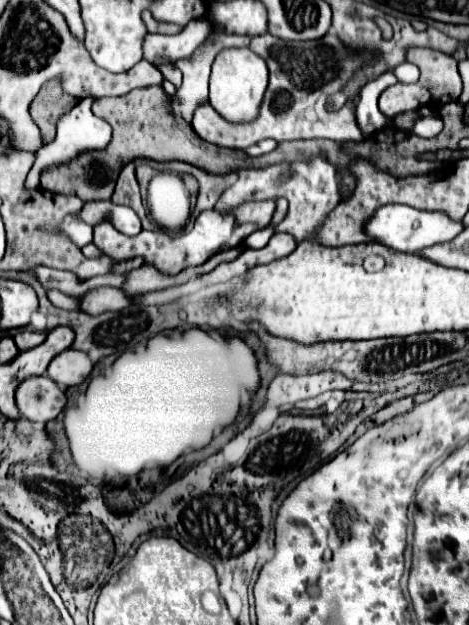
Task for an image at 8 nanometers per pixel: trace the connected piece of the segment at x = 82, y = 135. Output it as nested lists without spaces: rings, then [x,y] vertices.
[[[93,97],[84,98],[82,101],[71,108],[71,112],[65,112],[59,120],[57,120],[57,136],[51,144],[39,148],[35,152],[35,162],[28,173],[25,181],[25,187],[38,188],[40,186],[40,174],[45,166],[51,166],[51,164],[59,164],[59,162],[69,162],[73,160],[77,154],[81,152],[89,152],[89,150],[103,150],[109,140],[111,140],[111,126],[97,118],[91,111],[92,103],[95,99]]]

